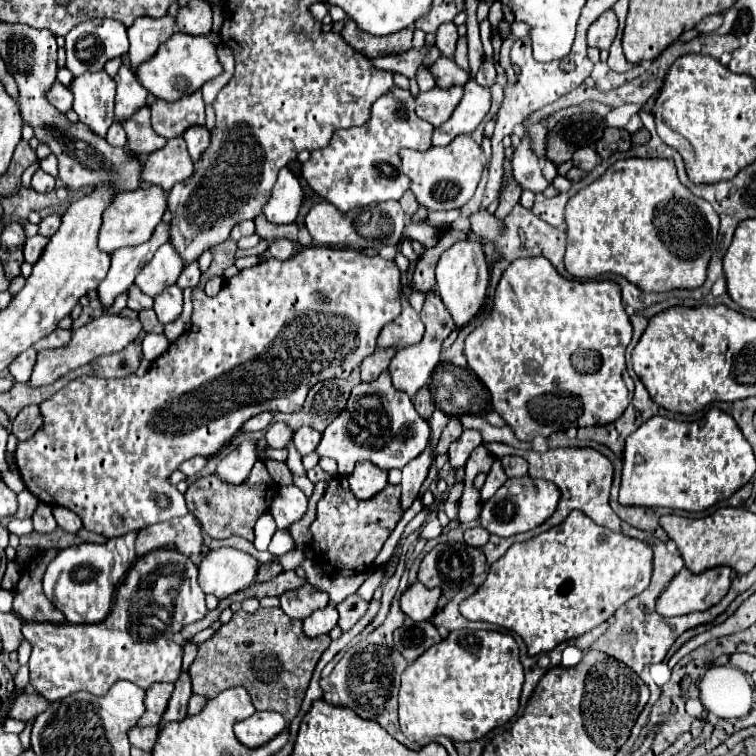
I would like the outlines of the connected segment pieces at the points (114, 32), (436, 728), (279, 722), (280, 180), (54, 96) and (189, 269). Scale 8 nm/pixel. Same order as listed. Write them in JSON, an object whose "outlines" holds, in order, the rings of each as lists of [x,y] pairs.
{"outlines":[[[[89,19],[79,25],[75,25],[65,35],[65,51],[67,51],[67,69],[77,75],[93,69],[103,69],[105,61],[113,57],[121,57],[129,49],[127,39],[127,27],[121,21],[115,19]]],[[[451,631],[441,643],[429,647],[417,657],[401,675],[399,687],[399,725],[409,741],[445,735],[453,741],[475,741],[493,727],[505,725],[517,713],[523,685],[523,665],[519,661],[519,647],[511,635],[497,631]]],[[[257,711],[249,719],[235,723],[235,737],[249,749],[257,749],[277,737],[287,721],[275,711]]],[[[283,167],[271,189],[271,197],[263,205],[261,213],[271,223],[293,223],[301,209],[301,203],[303,203],[303,189],[297,177],[287,167]]],[[[55,81],[53,85],[51,85],[51,89],[49,89],[49,93],[47,93],[47,101],[57,109],[57,111],[61,111],[61,113],[67,113],[69,109],[71,109],[71,103],[73,103],[73,95],[69,93],[69,89],[63,85],[63,83],[59,83],[59,81]]],[[[193,261],[193,263],[189,263],[185,269],[183,269],[183,273],[181,273],[181,277],[177,279],[177,285],[181,287],[181,289],[185,289],[185,287],[197,287],[199,285],[199,279],[201,279],[201,271],[199,271],[199,261]]]]}

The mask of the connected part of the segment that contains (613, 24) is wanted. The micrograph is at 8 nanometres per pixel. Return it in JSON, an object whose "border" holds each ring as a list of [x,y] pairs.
{"border":[[[609,9],[609,13],[603,13],[597,21],[591,23],[591,27],[587,31],[587,45],[597,47],[601,51],[609,49],[615,39],[615,33],[617,33],[617,17]]]}

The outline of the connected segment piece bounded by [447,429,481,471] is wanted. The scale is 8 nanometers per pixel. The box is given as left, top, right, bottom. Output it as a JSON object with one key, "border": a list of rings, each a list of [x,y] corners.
{"border":[[[465,429],[463,435],[461,435],[457,441],[453,441],[451,447],[449,447],[449,453],[447,453],[447,455],[449,455],[449,465],[451,465],[455,471],[461,469],[461,467],[465,467],[465,463],[467,463],[471,451],[473,451],[475,447],[479,447],[479,445],[481,445],[481,435],[479,435],[477,431]]]}

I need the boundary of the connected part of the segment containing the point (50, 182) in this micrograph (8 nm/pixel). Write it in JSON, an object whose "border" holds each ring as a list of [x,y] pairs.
{"border":[[[37,169],[31,179],[31,185],[37,193],[49,193],[55,189],[55,177],[51,177],[49,173],[43,173],[43,169]]]}

